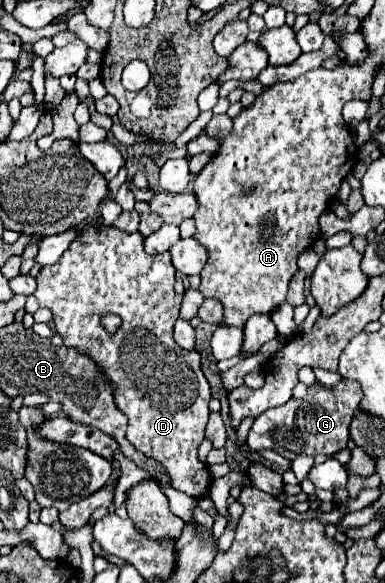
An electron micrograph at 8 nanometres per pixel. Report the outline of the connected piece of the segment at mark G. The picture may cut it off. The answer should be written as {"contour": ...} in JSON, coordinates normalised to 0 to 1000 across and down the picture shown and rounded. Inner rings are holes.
{"contour":[[[891,648],[865,666],[839,666],[829,662],[829,655],[818,655],[797,666],[797,679],[787,686],[756,683],[745,693],[704,700],[662,717],[642,748],[642,765],[652,772],[709,772],[745,789],[766,789],[782,779],[844,779],[849,786],[860,786],[875,772],[901,765],[906,724],[938,683],[943,672],[932,669],[932,655],[922,652]]]}

